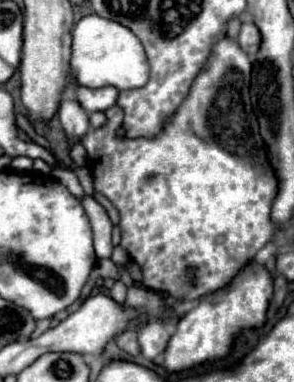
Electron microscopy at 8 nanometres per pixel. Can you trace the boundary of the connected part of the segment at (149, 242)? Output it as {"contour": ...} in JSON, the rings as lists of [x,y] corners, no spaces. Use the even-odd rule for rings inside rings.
{"contour":[[[224,37],[210,53],[208,57],[208,63],[204,65],[204,69],[200,71],[200,75],[196,77],[188,97],[184,99],[184,103],[178,107],[178,111],[170,117],[170,123],[166,123],[164,131],[154,137],[154,139],[126,139],[126,137],[118,137],[116,135],[116,129],[120,127],[122,123],[122,109],[118,105],[110,107],[106,111],[106,117],[108,117],[108,123],[100,129],[94,129],[90,131],[84,139],[82,139],[82,145],[86,147],[88,155],[90,155],[90,169],[94,173],[94,189],[96,193],[104,195],[106,199],[112,201],[112,205],[120,211],[120,229],[122,229],[122,241],[120,241],[120,247],[128,251],[128,255],[140,265],[142,269],[142,275],[144,275],[144,285],[148,289],[154,289],[154,291],[162,291],[166,293],[170,299],[176,299],[176,301],[192,301],[192,299],[200,299],[202,295],[208,295],[216,289],[222,289],[226,287],[236,275],[238,271],[254,259],[254,255],[274,237],[274,233],[278,231],[278,225],[272,221],[270,217],[270,209],[272,209],[272,201],[278,193],[278,177],[276,177],[276,171],[270,167],[268,159],[266,159],[266,147],[264,147],[264,141],[260,137],[260,131],[258,131],[258,121],[256,121],[256,115],[254,115],[254,109],[252,109],[252,103],[250,103],[250,91],[248,91],[248,85],[250,85],[250,73],[252,73],[252,63],[248,59],[248,55],[240,49],[240,45],[236,41],[232,41],[230,37]],[[186,267],[196,267],[196,285],[188,283],[188,275],[180,275]]]}

